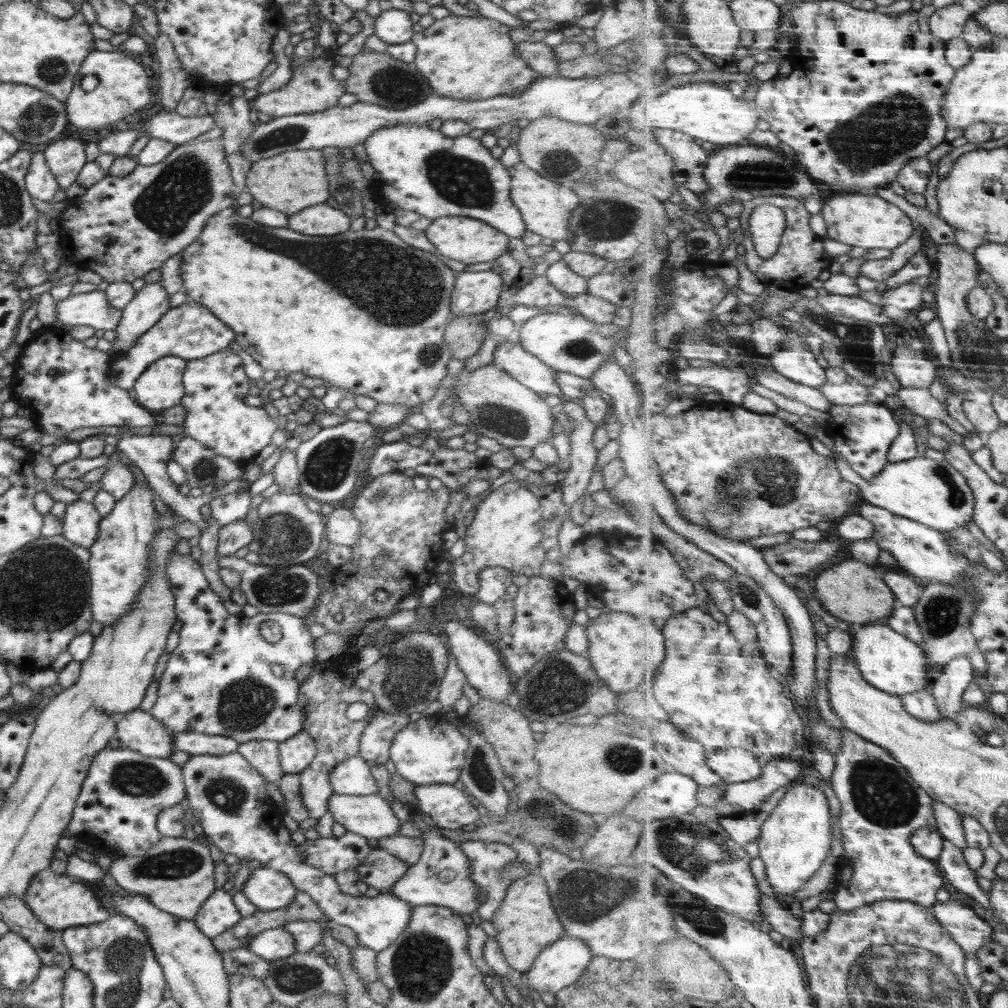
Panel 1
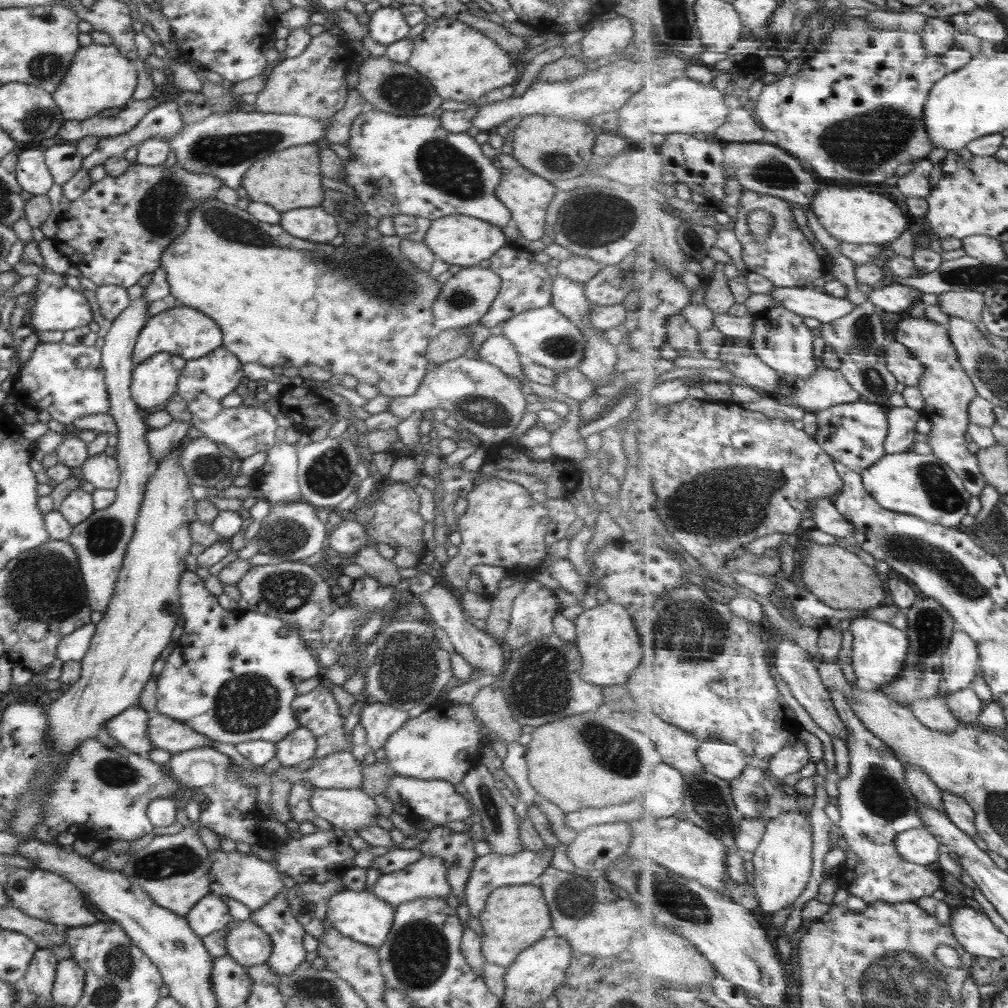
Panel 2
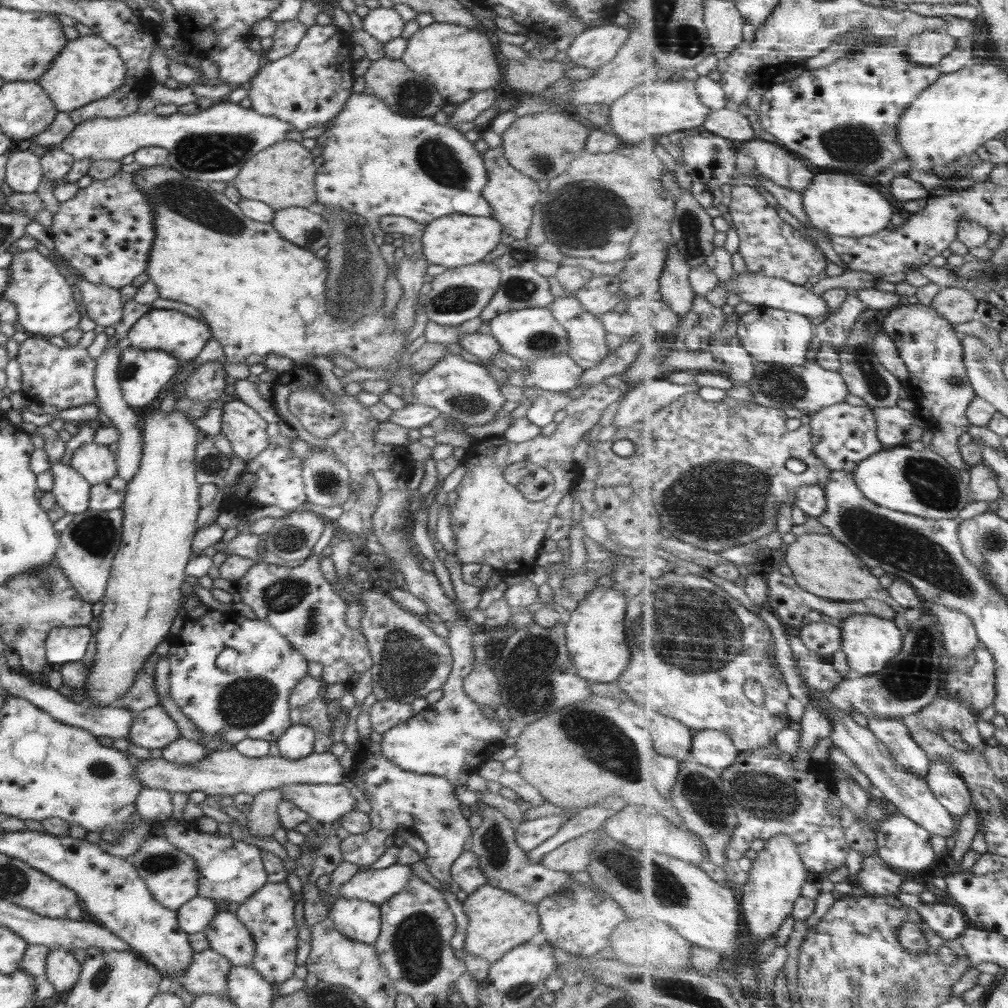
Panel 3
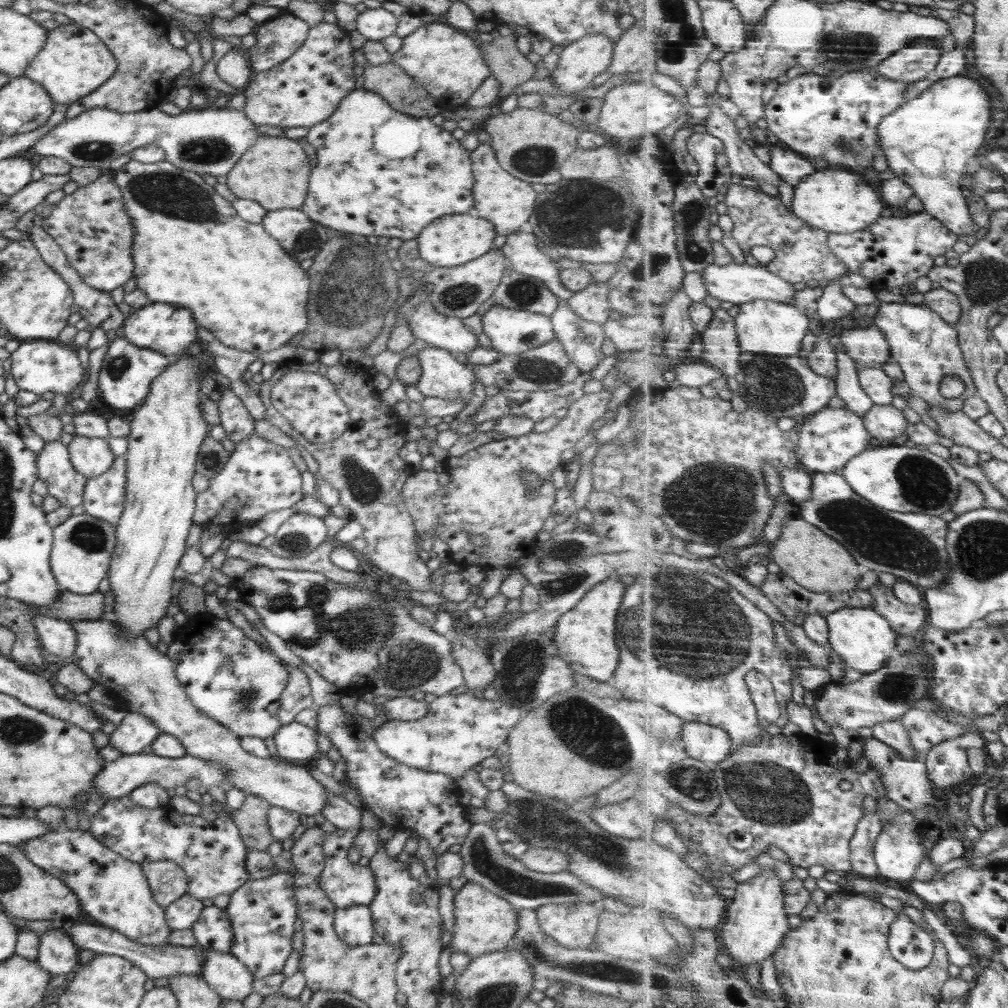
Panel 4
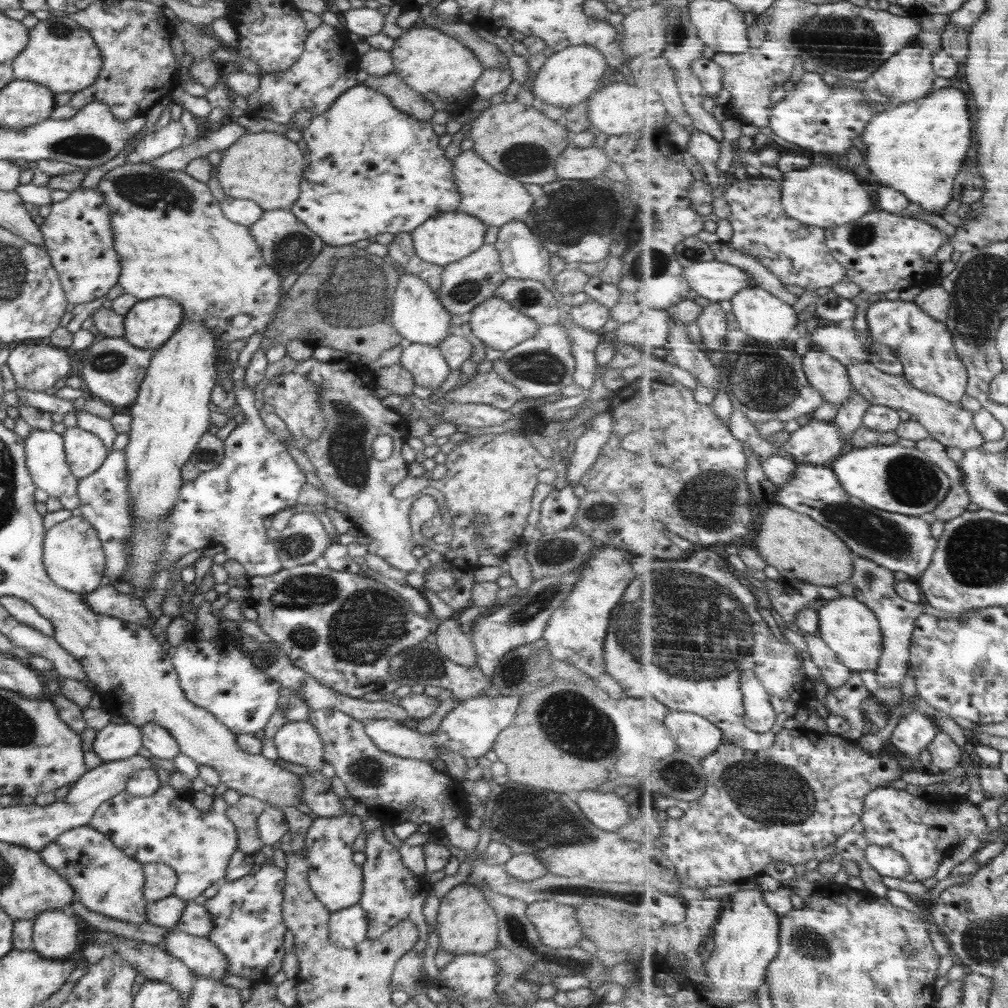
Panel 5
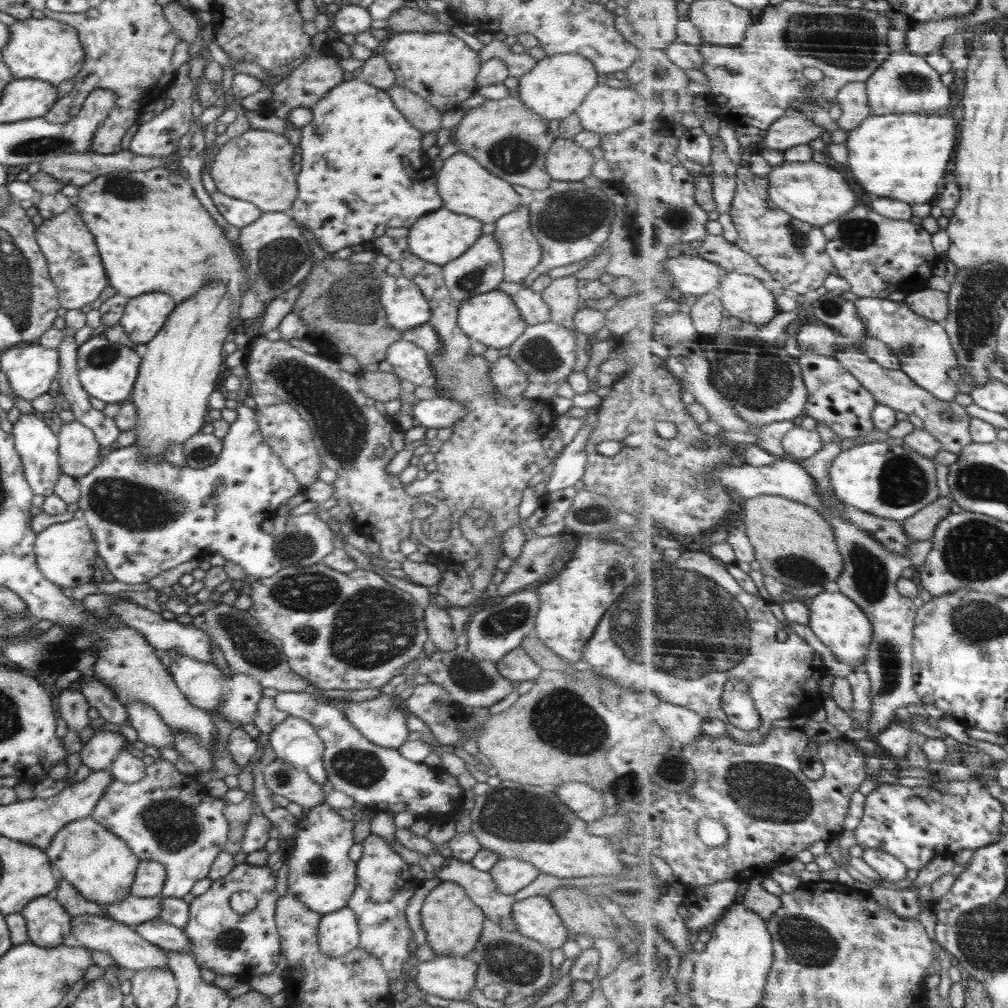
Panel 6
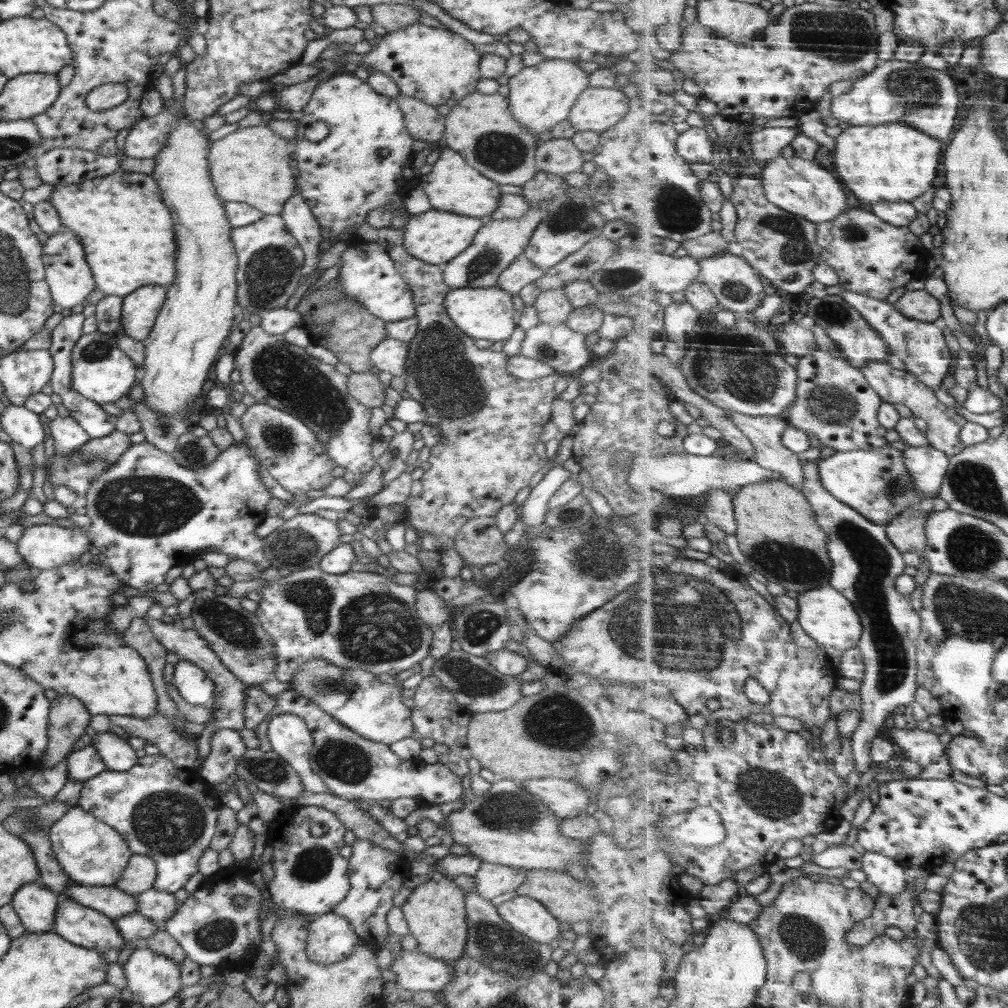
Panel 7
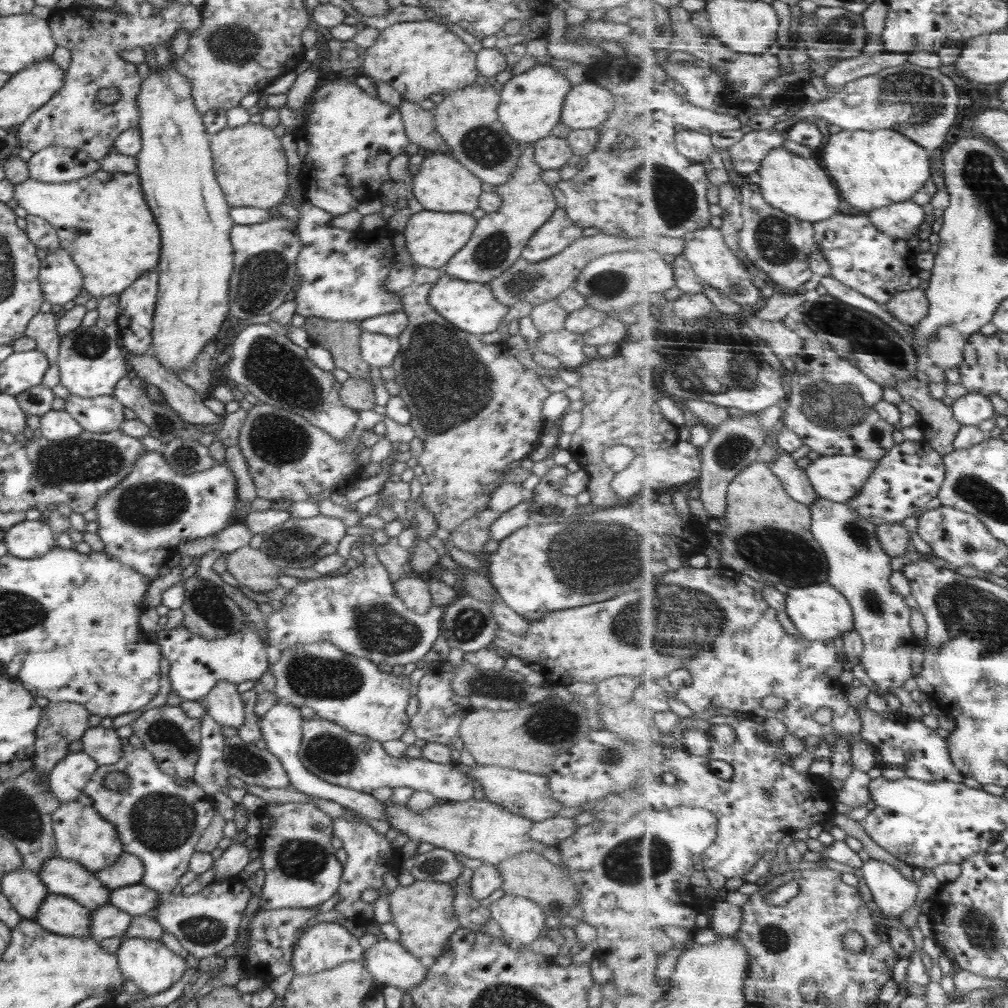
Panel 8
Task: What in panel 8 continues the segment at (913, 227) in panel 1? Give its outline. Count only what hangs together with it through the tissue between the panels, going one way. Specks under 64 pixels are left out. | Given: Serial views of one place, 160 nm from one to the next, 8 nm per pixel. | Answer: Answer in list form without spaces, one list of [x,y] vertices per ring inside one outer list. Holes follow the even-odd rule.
[[[784,147],[772,150],[759,170],[763,195],[772,206],[814,224],[830,220],[844,211],[842,192],[828,173],[813,158],[798,156]]]

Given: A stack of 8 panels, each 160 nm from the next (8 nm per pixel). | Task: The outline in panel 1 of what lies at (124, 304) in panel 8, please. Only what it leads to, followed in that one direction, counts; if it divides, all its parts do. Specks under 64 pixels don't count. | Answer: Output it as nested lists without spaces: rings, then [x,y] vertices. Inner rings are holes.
[[[188,299],[185,303],[178,307],[168,309],[154,326],[151,326],[144,334],[140,335],[133,345],[128,348],[126,353],[122,355],[111,356],[111,379],[125,391],[132,392],[136,380],[143,370],[146,370],[152,362],[156,362],[160,358],[166,356],[176,356],[184,361],[202,359],[206,356],[215,354],[228,348],[229,344],[234,340],[236,333],[228,328],[219,318],[216,318],[206,307],[198,304],[196,301]]]

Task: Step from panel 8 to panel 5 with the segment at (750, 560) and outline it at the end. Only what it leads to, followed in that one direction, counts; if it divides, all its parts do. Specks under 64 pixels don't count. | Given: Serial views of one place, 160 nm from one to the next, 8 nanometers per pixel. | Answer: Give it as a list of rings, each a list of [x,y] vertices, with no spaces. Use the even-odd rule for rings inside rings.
[[[772,502],[766,509],[756,542],[768,565],[779,570],[785,578],[814,585],[836,587],[846,580],[851,581],[856,572],[856,554],[840,535],[812,516],[789,506]]]

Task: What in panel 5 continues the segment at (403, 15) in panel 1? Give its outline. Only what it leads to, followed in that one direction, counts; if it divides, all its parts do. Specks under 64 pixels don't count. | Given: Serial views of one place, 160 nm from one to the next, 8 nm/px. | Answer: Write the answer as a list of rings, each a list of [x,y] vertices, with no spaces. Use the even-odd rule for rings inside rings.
[[[368,7],[349,9],[343,12],[344,32],[354,32],[362,38],[382,33],[384,15],[378,9]]]

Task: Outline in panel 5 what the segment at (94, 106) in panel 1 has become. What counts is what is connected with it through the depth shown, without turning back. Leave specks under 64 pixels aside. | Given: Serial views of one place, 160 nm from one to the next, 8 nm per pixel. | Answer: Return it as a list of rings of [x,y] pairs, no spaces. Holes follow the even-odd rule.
[[[66,15],[49,17],[46,20],[39,21],[29,30],[28,44],[18,53],[15,59],[10,61],[14,69],[13,76],[17,80],[28,80],[43,86],[55,95],[74,94],[92,86],[96,82],[96,77],[100,74],[103,65],[100,49],[96,46],[94,39],[86,28],[80,26],[74,19]]]

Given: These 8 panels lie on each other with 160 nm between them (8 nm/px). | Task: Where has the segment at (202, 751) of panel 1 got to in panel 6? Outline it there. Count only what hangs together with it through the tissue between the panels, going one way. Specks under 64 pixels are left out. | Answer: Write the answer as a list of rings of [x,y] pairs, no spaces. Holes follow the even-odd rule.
[[[96,731],[80,751],[80,762],[93,771],[109,769],[111,762],[126,747],[126,737],[110,731]]]

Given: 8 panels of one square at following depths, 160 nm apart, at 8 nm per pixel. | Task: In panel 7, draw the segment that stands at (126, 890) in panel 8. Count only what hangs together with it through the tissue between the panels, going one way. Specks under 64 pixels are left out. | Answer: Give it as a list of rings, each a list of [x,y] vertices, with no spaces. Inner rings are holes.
[[[153,888],[135,895],[135,899],[137,912],[160,924],[164,924],[180,906],[179,900],[173,894]]]

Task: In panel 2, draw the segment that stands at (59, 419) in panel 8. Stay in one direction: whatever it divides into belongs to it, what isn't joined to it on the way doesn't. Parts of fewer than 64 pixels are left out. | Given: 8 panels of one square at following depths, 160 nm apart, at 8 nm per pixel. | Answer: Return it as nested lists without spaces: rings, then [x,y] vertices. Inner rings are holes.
[[[106,453],[89,456],[82,464],[81,471],[83,480],[92,483],[94,488],[117,489],[120,471],[114,456],[108,456]]]

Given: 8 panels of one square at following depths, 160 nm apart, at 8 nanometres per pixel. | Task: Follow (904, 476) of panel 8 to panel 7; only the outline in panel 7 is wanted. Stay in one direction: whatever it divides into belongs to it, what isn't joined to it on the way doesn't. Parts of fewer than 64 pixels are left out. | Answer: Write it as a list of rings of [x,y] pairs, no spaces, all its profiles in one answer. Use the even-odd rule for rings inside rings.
[[[909,445],[904,462],[915,480],[915,488],[925,498],[938,497],[943,489],[953,457],[932,445]]]

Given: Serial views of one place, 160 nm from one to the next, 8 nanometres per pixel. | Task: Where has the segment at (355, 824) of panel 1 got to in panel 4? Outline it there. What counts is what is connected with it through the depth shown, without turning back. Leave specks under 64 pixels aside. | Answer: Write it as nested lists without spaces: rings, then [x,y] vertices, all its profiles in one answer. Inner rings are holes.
[[[108,620],[69,622],[69,624],[78,634],[76,650],[69,662],[79,666],[86,673],[86,676],[93,680],[94,684],[102,684],[106,687],[115,709],[147,716],[162,733],[175,736],[184,745],[186,755],[209,760],[209,762],[217,762],[225,770],[227,781],[234,789],[242,790],[246,795],[259,796],[269,802],[271,806],[287,808],[310,816],[321,813],[328,792],[324,785],[314,779],[301,764],[287,762],[272,756],[260,758],[251,752],[246,752],[241,747],[241,737],[229,731],[223,724],[208,718],[200,710],[197,710],[196,706],[192,705],[176,676],[174,663],[166,654],[160,653],[145,637],[128,638],[128,636],[122,636],[118,630],[118,625]]]

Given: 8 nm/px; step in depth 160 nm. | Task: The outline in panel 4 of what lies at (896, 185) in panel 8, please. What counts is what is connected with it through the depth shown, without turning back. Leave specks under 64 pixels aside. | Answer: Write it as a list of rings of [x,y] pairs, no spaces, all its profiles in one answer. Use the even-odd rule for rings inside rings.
[[[961,74],[955,78],[943,79],[933,84],[919,97],[900,106],[899,111],[888,116],[880,124],[879,135],[883,152],[890,169],[898,178],[905,180],[915,190],[916,196],[924,200],[925,212],[944,222],[948,229],[958,236],[975,235],[982,227],[974,224],[972,212],[966,202],[962,176],[970,168],[968,159],[976,156],[980,150],[990,126],[992,126],[992,96],[990,92],[974,78]]]

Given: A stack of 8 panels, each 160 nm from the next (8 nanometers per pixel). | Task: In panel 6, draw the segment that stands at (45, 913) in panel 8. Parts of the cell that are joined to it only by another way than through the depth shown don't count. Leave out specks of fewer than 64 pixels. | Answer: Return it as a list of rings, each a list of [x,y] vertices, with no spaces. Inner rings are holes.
[[[91,914],[71,917],[71,934],[84,948],[91,951],[100,950],[100,952],[110,954],[118,967],[128,968],[128,970],[134,970],[135,972],[158,967],[167,968],[166,951],[144,940],[133,927],[123,925],[108,917]]]

